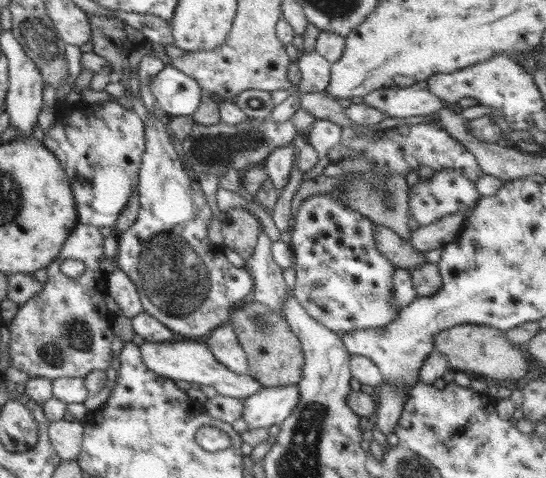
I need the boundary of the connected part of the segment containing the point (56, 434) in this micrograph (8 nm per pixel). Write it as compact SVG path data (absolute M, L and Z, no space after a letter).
M60 419L49 423L48 436L61 460L74 460L82 450L83 424Z

